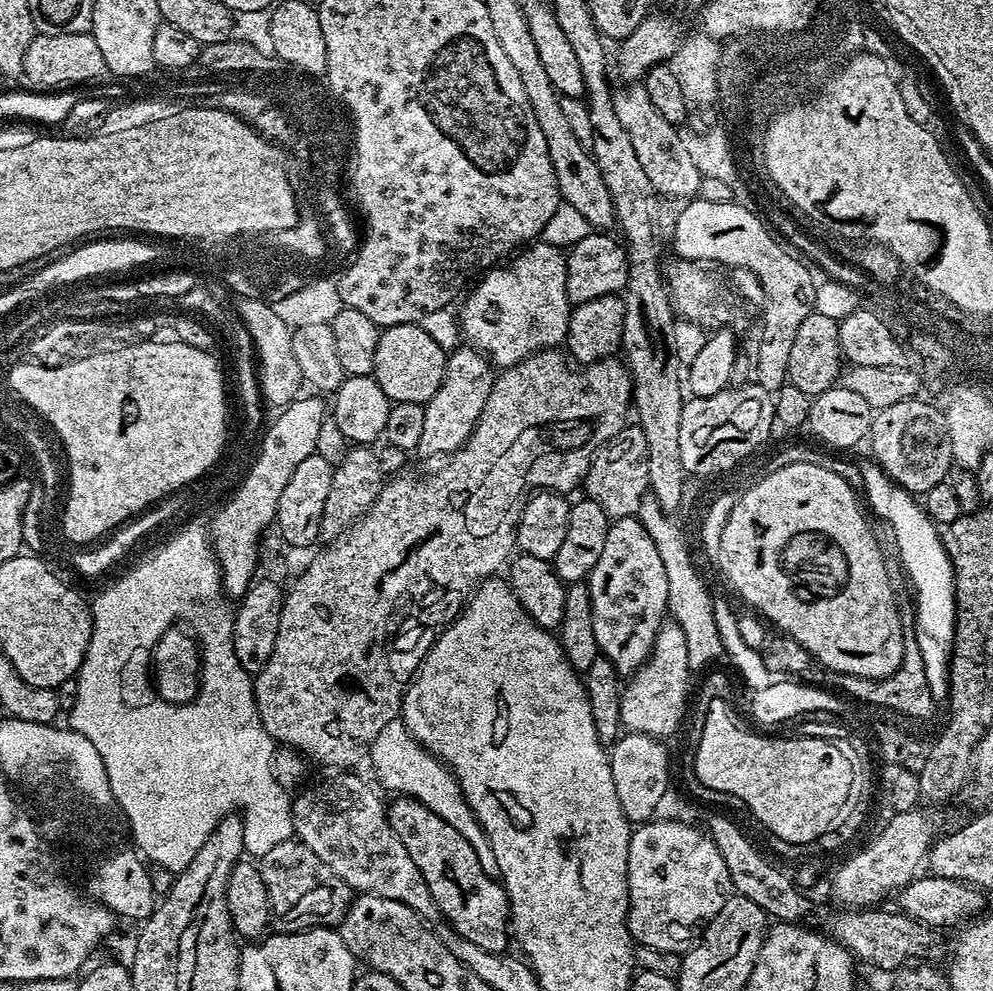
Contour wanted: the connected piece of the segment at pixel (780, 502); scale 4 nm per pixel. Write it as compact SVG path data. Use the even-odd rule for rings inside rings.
M798 464L772 468L769 476L761 478L757 484L739 493L739 500L729 518L726 519L722 530L721 552L718 566L724 571L724 576L736 587L736 592L752 608L757 608L772 624L781 628L785 637L792 637L806 651L817 665L823 666L829 672L841 676L860 677L863 680L882 680L894 674L903 661L903 632L900 629L898 614L896 613L895 591L892 580L888 577L888 568L884 565L884 556L876 545L876 536L856 501L857 493L852 491L846 480L833 472L823 469L822 466Z

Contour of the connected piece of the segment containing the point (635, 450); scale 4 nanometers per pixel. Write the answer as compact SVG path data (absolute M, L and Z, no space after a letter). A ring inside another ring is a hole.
M632 422L621 428L618 434L614 434L614 438L592 453L588 473L584 475L582 492L587 499L598 502L598 506L602 506L602 510L606 510L612 520L639 513L642 502L650 492L646 434L642 434L639 423Z

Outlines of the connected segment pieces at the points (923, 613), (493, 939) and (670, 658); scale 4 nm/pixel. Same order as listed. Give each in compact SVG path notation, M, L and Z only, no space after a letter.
M867 459L859 461L863 493L875 514L888 521L892 528L898 556L913 586L915 630L924 661L929 697L931 701L942 704L948 699L948 671L951 668L953 638L956 635L956 569L946 552L943 537L941 540L938 534L939 527L927 515L921 503L915 502L917 499L911 493L894 484L877 462Z
M396 796L393 801L386 808L388 822L394 834L402 838L402 846L410 850L414 866L422 870L422 878L426 878L426 886L430 886L430 894L444 919L462 938L482 946L482 950L504 952L508 940L510 944L510 909L503 883L482 870L482 862L478 862L470 842L450 822L442 822L434 810L409 796Z
M665 619L654 638L648 661L627 679L621 689L621 725L628 732L644 733L656 739L673 737L688 710L686 696L690 675L692 669L686 658L686 638L682 635L682 628L672 619Z

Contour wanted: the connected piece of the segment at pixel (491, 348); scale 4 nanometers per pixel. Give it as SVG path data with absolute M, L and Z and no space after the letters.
M543 242L533 243L513 255L505 264L489 269L469 294L461 310L458 310L458 328L463 341L483 353L498 368L517 364L535 352L561 345L567 339L570 315L565 290L566 272L567 261L563 251Z

